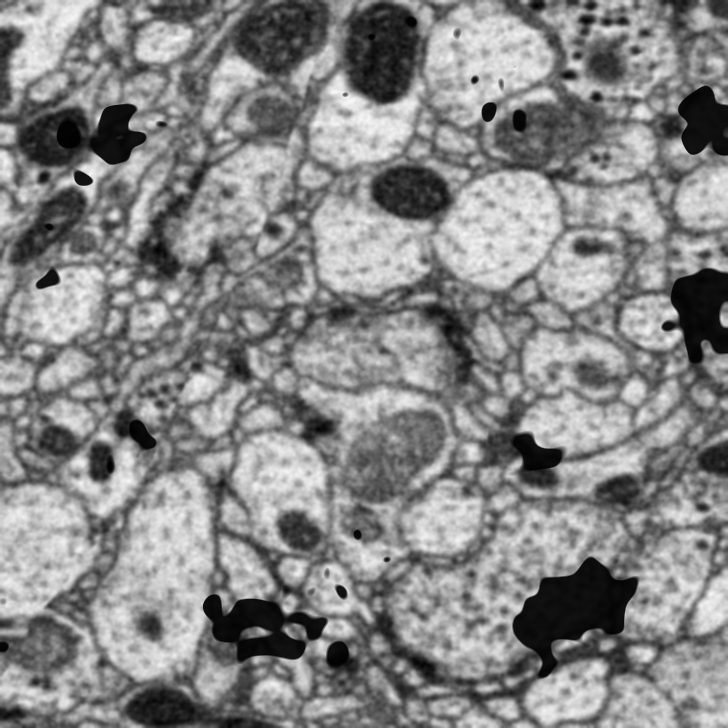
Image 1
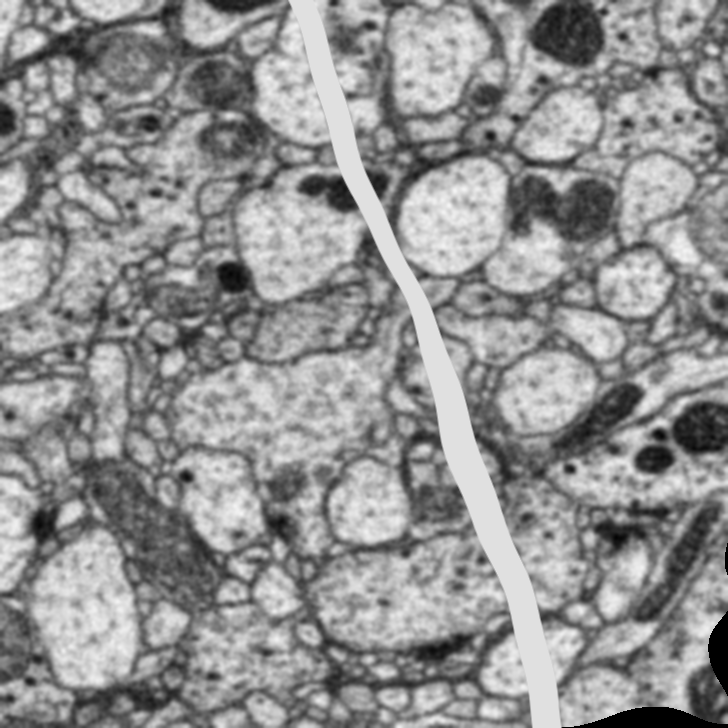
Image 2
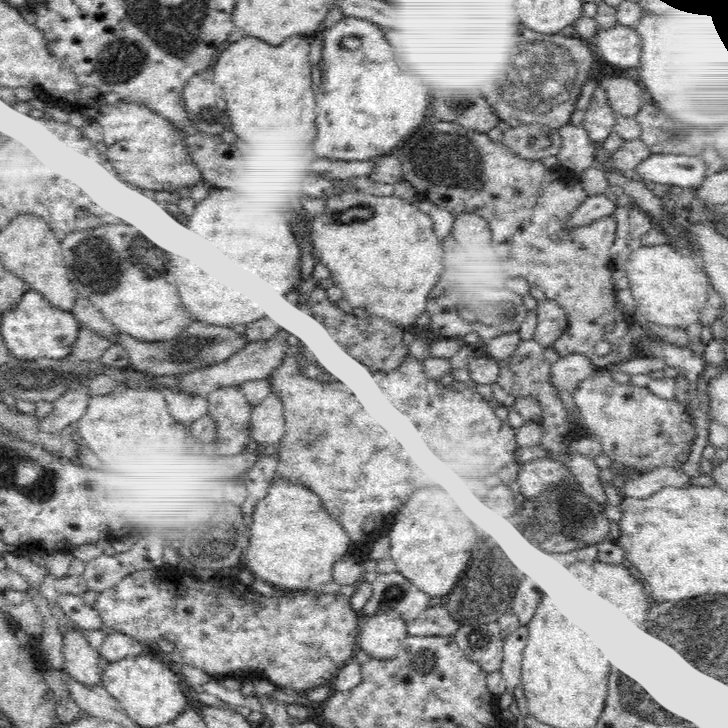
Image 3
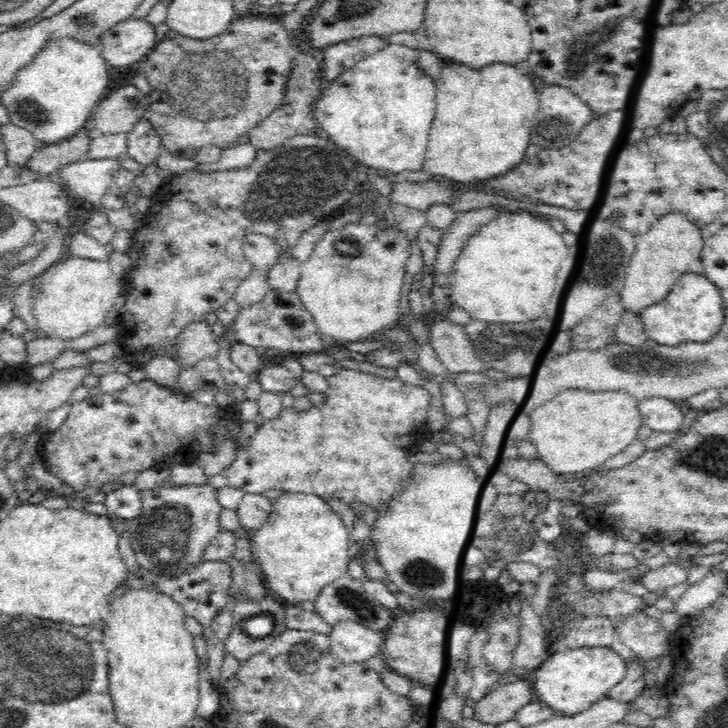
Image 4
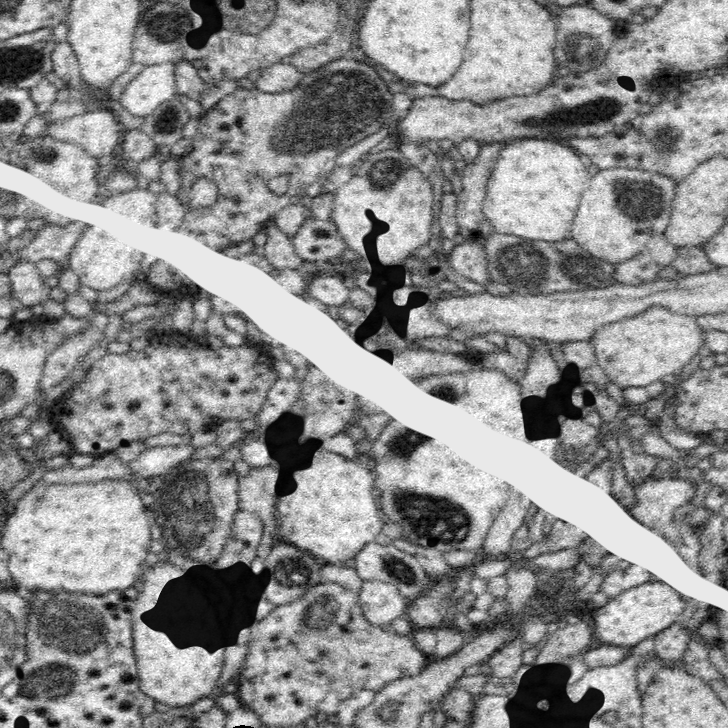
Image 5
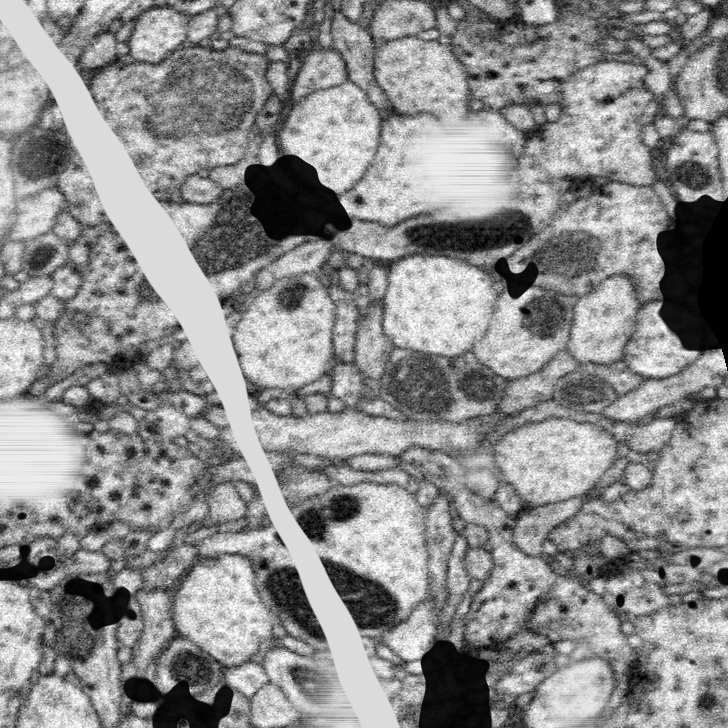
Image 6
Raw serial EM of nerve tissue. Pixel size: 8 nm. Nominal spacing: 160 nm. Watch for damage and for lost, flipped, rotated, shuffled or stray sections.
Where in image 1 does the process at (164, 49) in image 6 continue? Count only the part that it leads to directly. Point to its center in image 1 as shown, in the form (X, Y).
(162, 42)

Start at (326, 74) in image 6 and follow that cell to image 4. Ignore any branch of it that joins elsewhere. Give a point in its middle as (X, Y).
(338, 58)

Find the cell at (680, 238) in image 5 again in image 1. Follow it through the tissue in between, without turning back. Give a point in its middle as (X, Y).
(716, 196)

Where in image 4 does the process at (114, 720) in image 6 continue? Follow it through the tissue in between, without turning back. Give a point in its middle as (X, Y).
(177, 524)

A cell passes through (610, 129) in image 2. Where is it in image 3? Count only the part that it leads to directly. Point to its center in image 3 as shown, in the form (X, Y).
(25, 176)

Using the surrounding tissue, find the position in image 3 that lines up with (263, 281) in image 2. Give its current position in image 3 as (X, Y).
(412, 297)

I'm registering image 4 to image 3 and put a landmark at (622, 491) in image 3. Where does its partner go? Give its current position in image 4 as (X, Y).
(119, 503)

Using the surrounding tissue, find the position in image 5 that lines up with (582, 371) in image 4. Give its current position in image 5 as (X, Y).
(637, 295)

